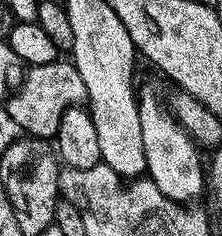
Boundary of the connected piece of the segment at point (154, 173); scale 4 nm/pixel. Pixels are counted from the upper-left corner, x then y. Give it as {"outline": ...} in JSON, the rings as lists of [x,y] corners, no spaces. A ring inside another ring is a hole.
{"outline":[[[144,93],[138,95],[138,112],[140,113],[140,129],[144,133],[144,157],[146,158],[145,174],[160,189],[162,193],[170,199],[175,199],[177,203],[185,204],[193,195],[198,195],[202,191],[202,181],[204,185],[204,159],[200,154],[199,148],[193,139],[186,134],[186,130],[175,121],[174,116],[169,114],[165,106],[162,107],[154,99],[149,99]]]}

